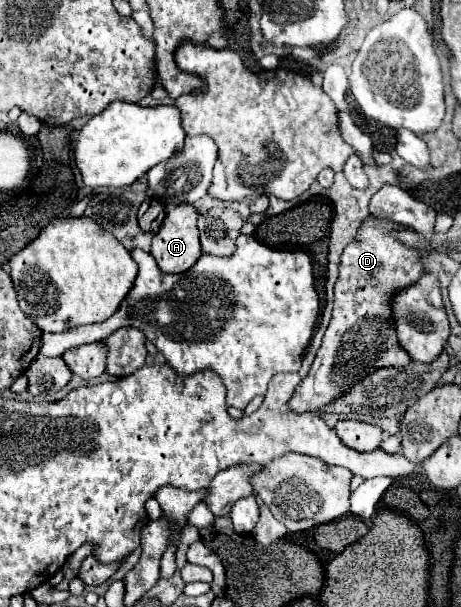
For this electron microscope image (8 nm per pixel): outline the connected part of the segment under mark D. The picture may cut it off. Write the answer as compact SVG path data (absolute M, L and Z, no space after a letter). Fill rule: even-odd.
M368 216L360 226L358 238L344 250L340 276L334 284L332 320L308 376L300 382L290 400L294 412L318 412L354 382L362 380L370 370L382 366L406 366L410 362L410 356L398 346L394 334L390 300L392 292L414 284L426 270L420 264L420 254L416 250L402 246L390 236L390 232L398 228L402 226L396 222Z

